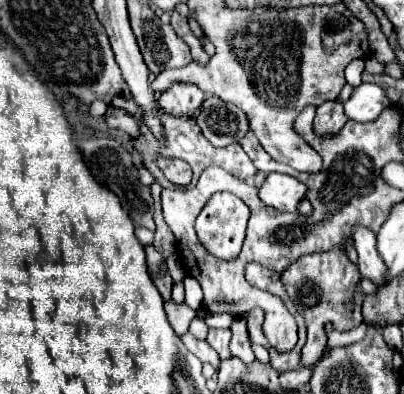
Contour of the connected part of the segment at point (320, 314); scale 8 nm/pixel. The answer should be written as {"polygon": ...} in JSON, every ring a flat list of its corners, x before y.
{"polygon":[[332,248,328,252,318,252,318,254,304,254,280,274,280,282,284,284,288,296,294,300,298,312,306,320,308,340,302,348,304,366,310,366,320,358,328,340,326,326,346,332,362,324,362,314,358,310,358,304,354,306,354,298,352,298,358,278,360,278,358,266,350,262,340,248]]}

